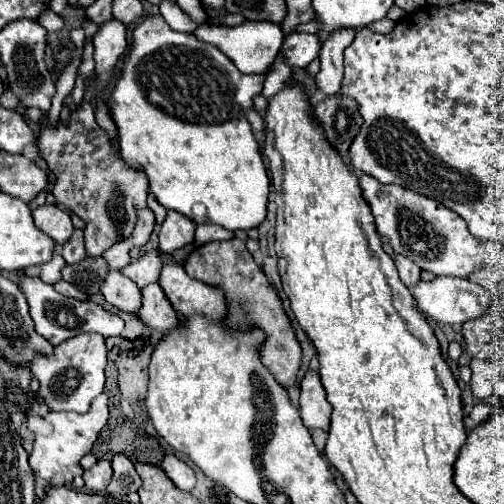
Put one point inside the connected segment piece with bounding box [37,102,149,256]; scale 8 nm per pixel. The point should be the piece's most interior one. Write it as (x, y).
(92, 180)

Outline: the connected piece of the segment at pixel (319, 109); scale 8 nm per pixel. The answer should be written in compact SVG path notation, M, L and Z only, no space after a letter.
M347 94L327 96L315 106L315 118L321 122L327 140L337 148L339 154L349 152L349 146L363 124L357 100Z

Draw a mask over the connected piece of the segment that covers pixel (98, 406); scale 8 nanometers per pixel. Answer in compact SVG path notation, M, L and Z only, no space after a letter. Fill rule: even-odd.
M101 394L93 400L89 412L49 412L45 420L51 424L49 434L37 434L33 442L33 452L29 454L29 466L35 472L35 480L39 480L41 492L45 492L53 484L67 484L74 476L82 476L84 469L79 460L91 452L91 446L107 422L107 394ZM59 480L59 482L53 482Z

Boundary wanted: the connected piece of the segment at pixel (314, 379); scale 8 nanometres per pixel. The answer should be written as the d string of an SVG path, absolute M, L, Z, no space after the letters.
M309 370L301 382L299 406L301 406L301 418L303 418L305 428L309 428L309 430L319 428L323 432L329 432L331 406L325 398L325 390L321 386L321 380L313 370Z

